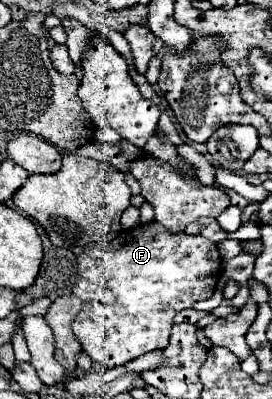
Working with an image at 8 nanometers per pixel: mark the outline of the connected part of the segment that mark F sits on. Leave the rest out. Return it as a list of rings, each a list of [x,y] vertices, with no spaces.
[[[157,222],[139,226],[137,230],[123,230],[107,244],[87,244],[83,254],[77,258],[77,264],[79,274],[73,286],[73,294],[81,298],[83,308],[73,320],[73,334],[81,342],[83,352],[103,368],[125,366],[133,358],[165,348],[169,344],[173,318],[181,310],[193,308],[195,302],[211,298],[221,274],[221,256],[217,252],[217,244],[203,236],[189,236],[185,232],[173,234]]]

